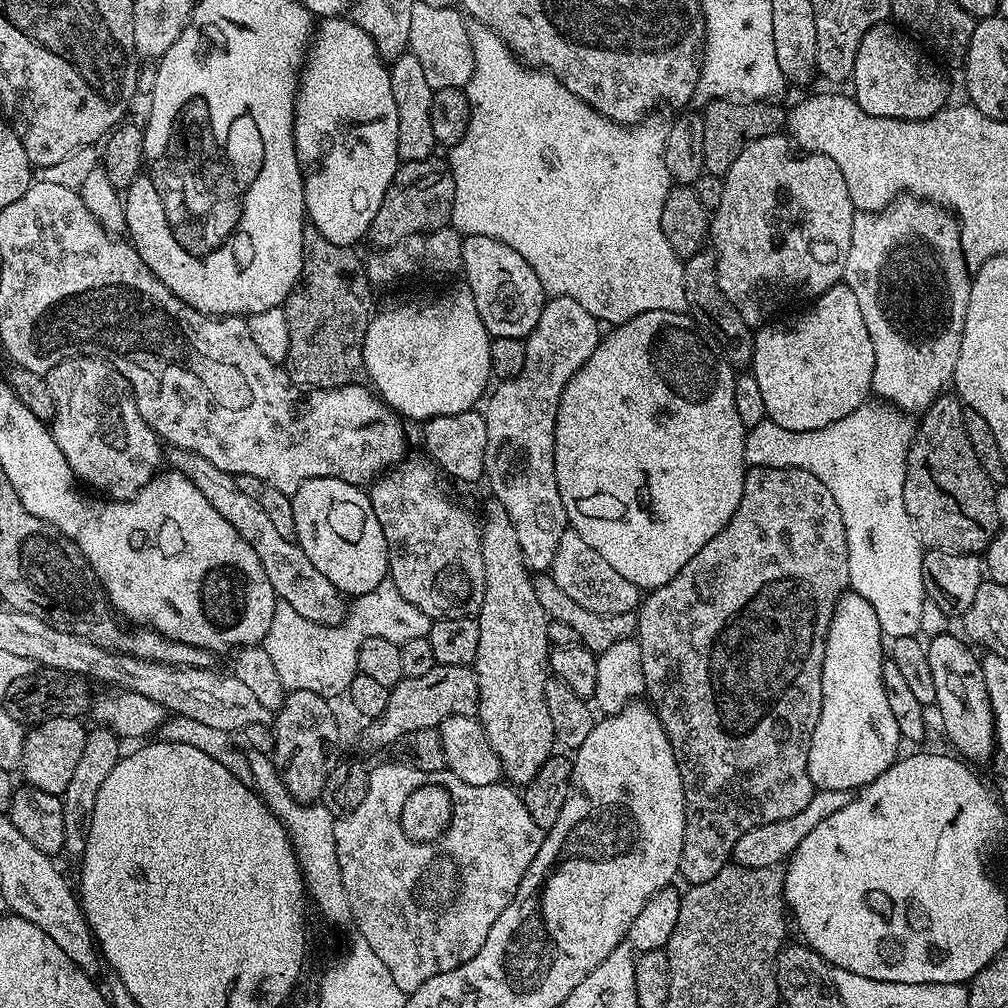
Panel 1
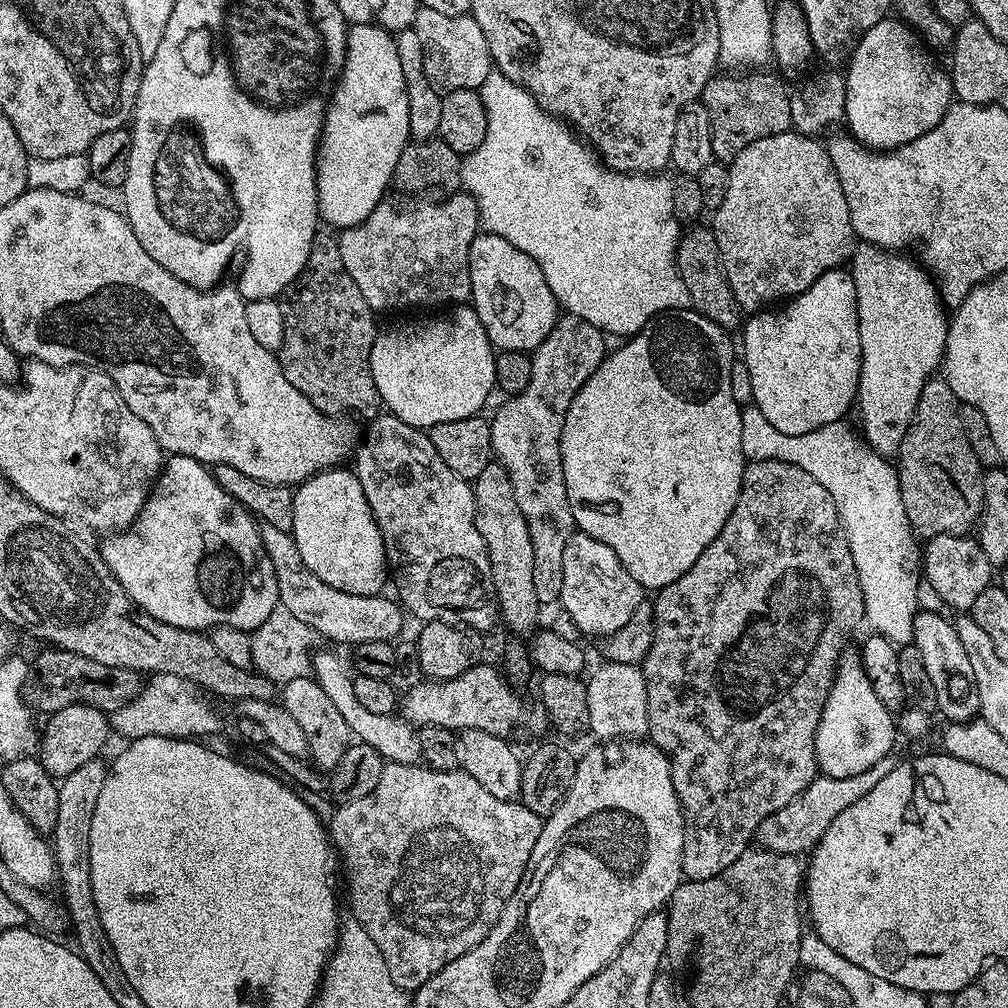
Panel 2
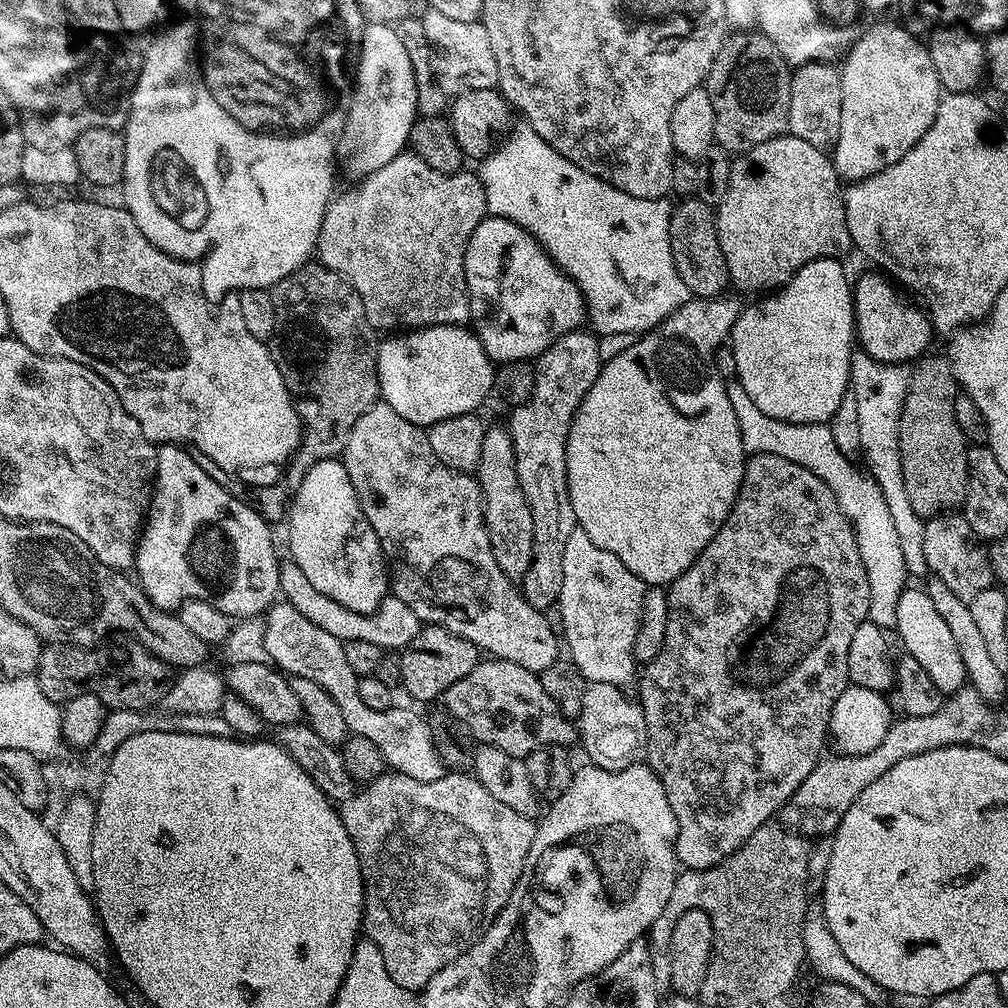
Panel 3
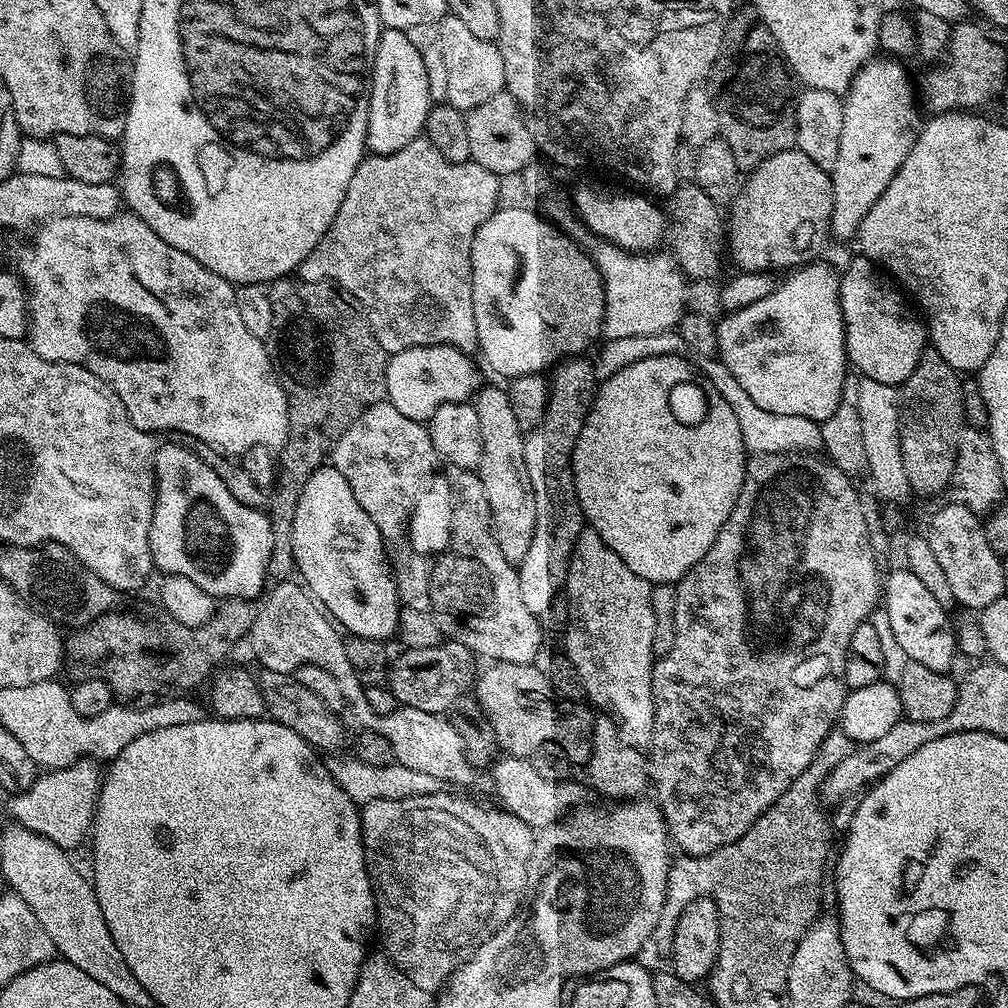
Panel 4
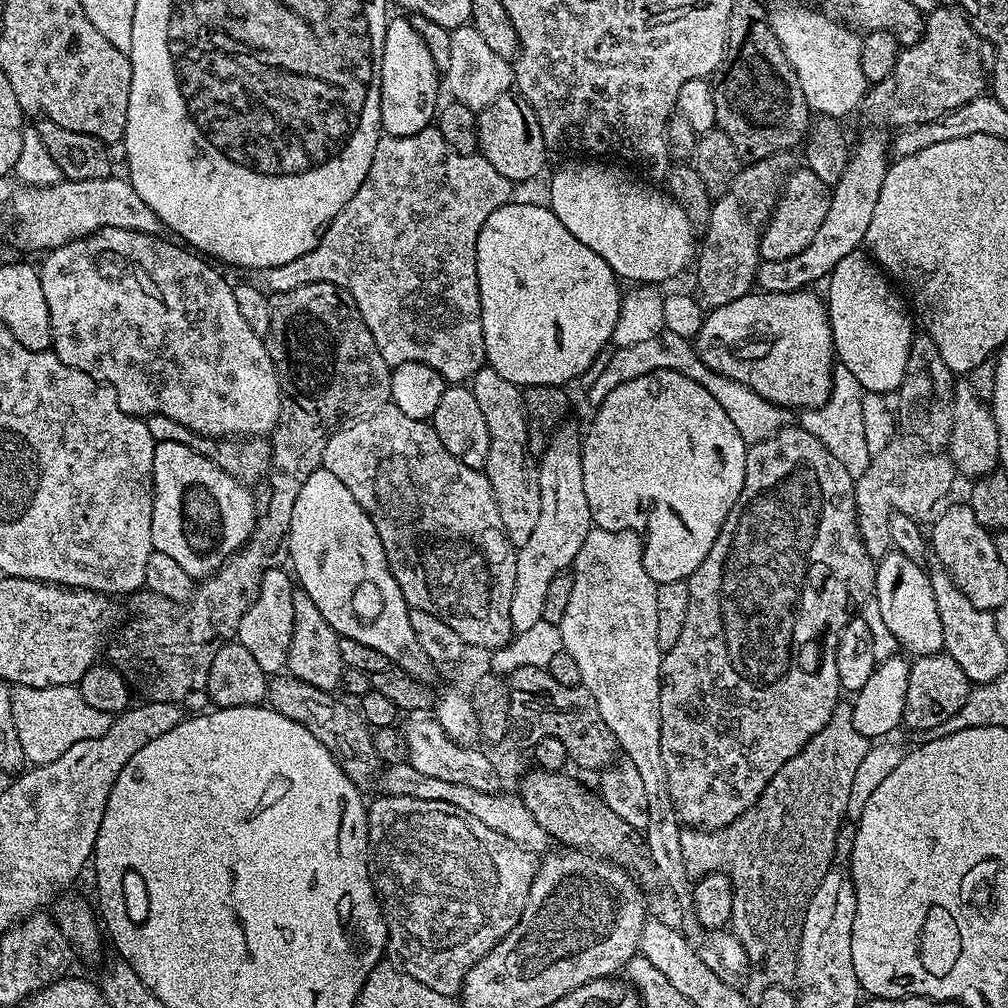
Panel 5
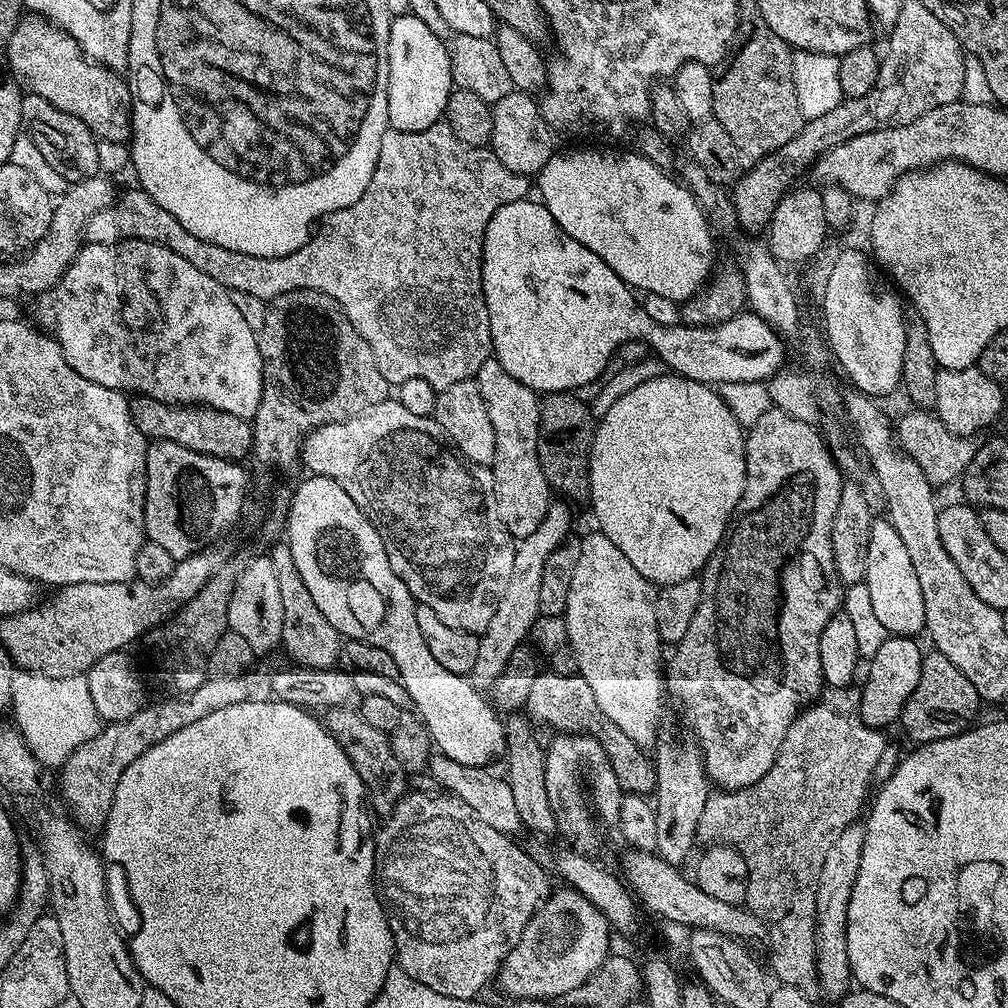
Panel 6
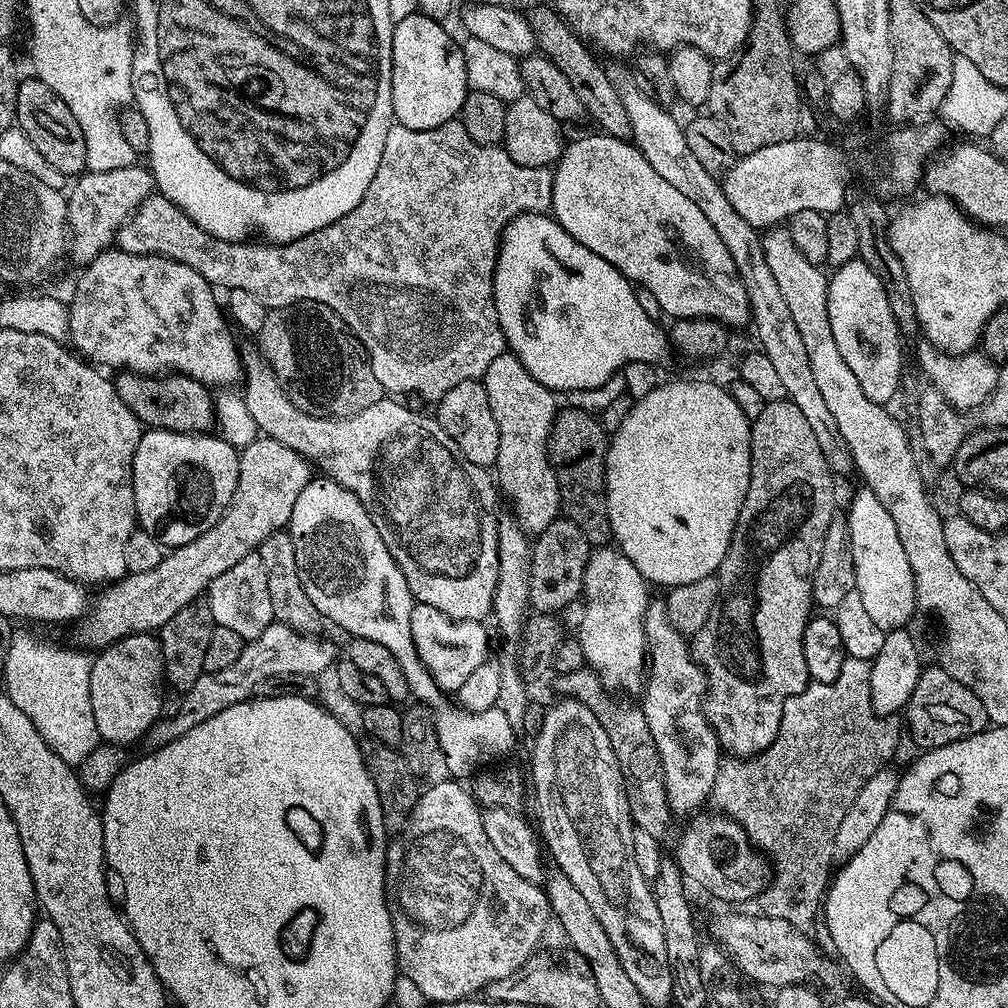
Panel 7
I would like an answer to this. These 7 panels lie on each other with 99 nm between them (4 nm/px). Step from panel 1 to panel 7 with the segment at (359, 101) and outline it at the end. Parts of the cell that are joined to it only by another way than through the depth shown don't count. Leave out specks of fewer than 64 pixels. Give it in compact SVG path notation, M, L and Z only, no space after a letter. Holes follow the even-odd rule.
M417 14L395 21L392 29L392 115L395 123L410 130L434 130L457 119L462 102L470 91L466 78L463 47L444 29L445 25L429 16Z

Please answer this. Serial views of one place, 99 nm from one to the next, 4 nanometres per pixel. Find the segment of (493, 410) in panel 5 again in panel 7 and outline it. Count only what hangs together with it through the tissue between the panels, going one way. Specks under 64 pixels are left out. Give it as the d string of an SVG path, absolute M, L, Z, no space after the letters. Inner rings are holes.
M507 350L498 354L498 358L490 362L490 366L486 366L482 383L490 398L490 410L494 410L494 422L498 422L498 458L494 465L494 476L498 481L499 491L508 495L508 500L512 503L511 515L520 529L525 534L539 534L561 515L558 478L548 460L548 435L558 411L557 393L542 386L542 382L534 379L526 366L522 366L520 359Z

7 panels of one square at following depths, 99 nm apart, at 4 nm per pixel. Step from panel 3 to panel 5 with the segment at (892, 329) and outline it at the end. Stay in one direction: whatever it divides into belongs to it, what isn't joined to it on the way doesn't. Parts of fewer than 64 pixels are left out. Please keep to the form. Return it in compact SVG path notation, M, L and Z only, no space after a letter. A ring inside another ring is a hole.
M859 248L846 254L846 257L835 266L828 277L830 284L828 296L826 295L826 307L831 328L836 328L836 331L832 333L833 351L839 363L844 364L850 370L865 391L883 396L889 395L888 392L895 393L899 389L905 378L906 362L909 361L909 350L904 348L904 332L896 332L896 336L900 336L900 344L880 344L880 336L876 336L876 332L880 332L880 324L888 324L888 320L892 320L892 316L880 316L880 308L888 312L888 296L884 296L884 288L890 282L871 255Z

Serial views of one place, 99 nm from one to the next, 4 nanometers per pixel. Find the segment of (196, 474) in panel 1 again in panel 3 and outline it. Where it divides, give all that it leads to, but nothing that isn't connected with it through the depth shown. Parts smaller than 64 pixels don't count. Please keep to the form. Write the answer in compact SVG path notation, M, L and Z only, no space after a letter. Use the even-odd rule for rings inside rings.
M291 558L280 560L279 595L300 614L306 614L310 622L322 626L326 634L334 634L334 638L342 641L374 642L374 646L385 650L391 648L403 650L410 642L414 642L414 638L418 638L422 627L418 614L414 614L414 610L410 610L410 606L406 606L406 602L402 602L402 598L398 598L395 594L385 596L378 610L370 614L358 614L354 610L346 610L346 606L338 606L338 602L334 602L334 598L326 598L322 590L314 590L310 578L302 574L302 570Z

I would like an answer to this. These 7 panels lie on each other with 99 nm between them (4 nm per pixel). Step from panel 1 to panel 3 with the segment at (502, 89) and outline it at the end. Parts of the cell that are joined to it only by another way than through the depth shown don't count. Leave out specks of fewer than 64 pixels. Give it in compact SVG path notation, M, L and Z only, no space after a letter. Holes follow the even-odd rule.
M517 124L479 165L478 175L486 190L488 212L522 226L544 247L548 257L576 281L584 296L586 320L589 325L592 323L593 333L601 337L632 338L659 326L690 298L686 282L682 282L670 254L673 205L667 199L634 198L594 174L586 174L574 162L559 156L530 125Z

